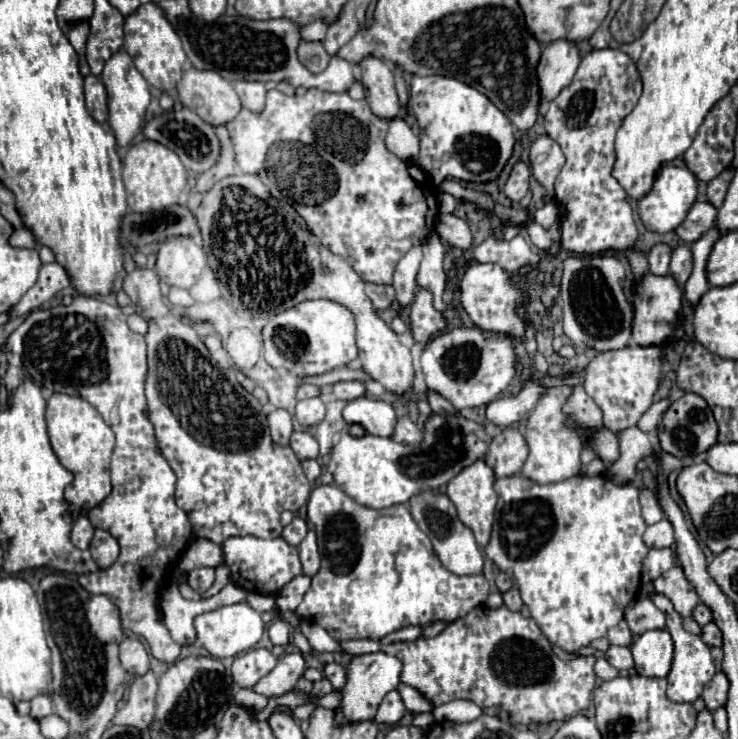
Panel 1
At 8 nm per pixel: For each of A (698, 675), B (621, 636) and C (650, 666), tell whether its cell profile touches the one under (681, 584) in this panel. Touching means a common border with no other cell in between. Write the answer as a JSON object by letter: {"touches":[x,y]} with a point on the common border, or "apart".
{"A":{"touches":[671,602]},"B":"apart","C":"apart"}

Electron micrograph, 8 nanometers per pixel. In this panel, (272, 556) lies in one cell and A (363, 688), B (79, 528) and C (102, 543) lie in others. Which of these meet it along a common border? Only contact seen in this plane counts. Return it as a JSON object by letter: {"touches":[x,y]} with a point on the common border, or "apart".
{"A":"apart","B":"apart","C":"apart"}

